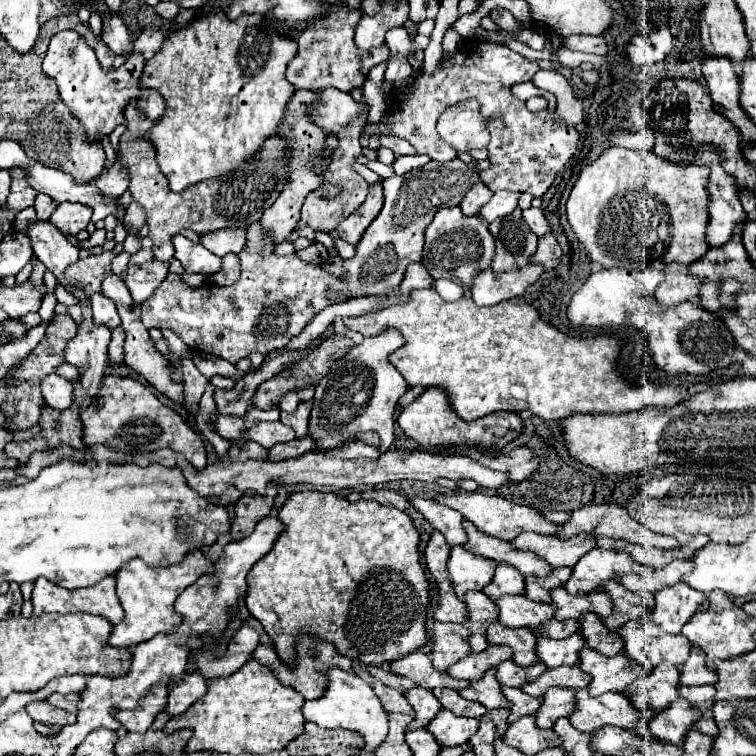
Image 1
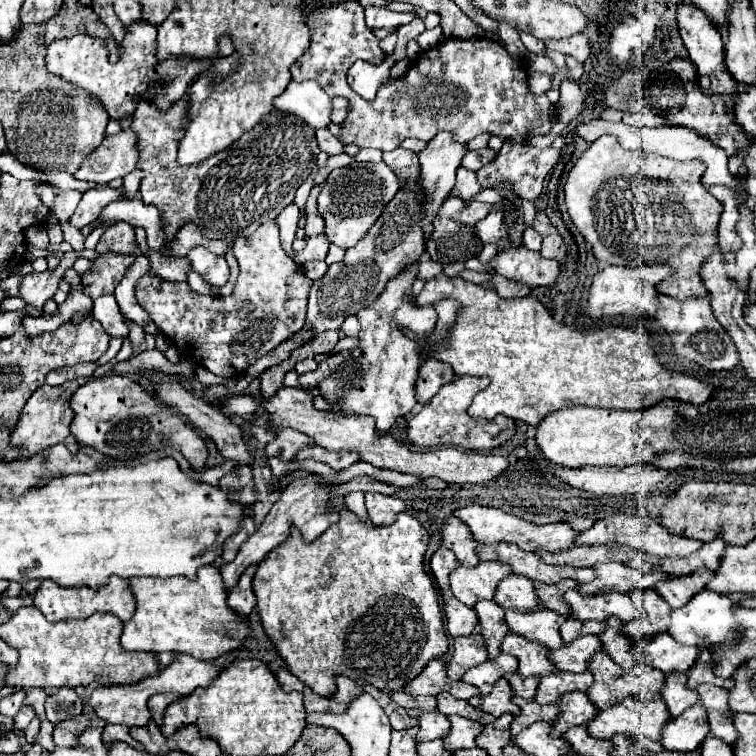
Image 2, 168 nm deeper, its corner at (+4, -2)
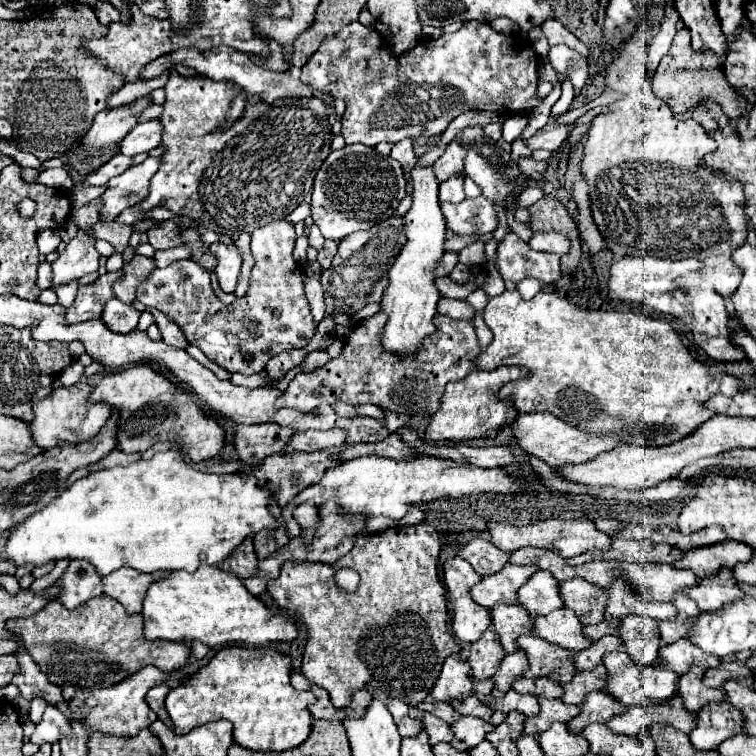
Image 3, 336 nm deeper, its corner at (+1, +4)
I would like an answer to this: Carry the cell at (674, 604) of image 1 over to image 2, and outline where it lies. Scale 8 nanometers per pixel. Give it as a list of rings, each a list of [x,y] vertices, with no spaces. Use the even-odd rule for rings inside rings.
[[[702,590],[690,598],[690,602],[682,608],[676,608],[670,612],[668,620],[668,634],[674,636],[682,644],[706,648],[708,644],[722,644],[730,640],[730,632],[734,628],[734,616],[732,616],[734,602],[728,596],[716,594],[712,590]]]

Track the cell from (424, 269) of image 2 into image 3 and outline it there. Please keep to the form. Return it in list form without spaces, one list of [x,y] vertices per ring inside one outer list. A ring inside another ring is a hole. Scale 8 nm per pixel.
[[[454,235],[445,241],[444,250],[445,252],[452,251],[458,253],[462,249],[475,243],[476,241],[477,237],[475,235],[465,235],[465,236]]]

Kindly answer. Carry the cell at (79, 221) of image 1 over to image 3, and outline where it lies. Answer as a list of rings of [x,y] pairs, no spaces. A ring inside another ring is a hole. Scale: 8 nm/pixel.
[[[147,158],[143,164],[131,166],[121,176],[107,182],[107,190],[101,196],[103,222],[113,222],[125,208],[139,204],[149,194],[149,180],[159,170],[161,158]]]

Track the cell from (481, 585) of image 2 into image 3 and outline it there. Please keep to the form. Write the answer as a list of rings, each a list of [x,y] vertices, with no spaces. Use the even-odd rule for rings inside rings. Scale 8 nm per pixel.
[[[507,564],[501,572],[493,576],[485,576],[479,584],[471,588],[471,598],[485,606],[487,610],[495,608],[497,604],[519,604],[517,590],[537,572],[531,566],[513,566]]]

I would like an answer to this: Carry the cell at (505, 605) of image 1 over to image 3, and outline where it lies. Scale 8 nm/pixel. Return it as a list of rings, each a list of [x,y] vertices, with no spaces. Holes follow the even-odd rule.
[[[569,608],[553,610],[547,616],[537,616],[533,632],[551,644],[559,644],[569,650],[583,650],[593,644],[585,634],[579,618]]]

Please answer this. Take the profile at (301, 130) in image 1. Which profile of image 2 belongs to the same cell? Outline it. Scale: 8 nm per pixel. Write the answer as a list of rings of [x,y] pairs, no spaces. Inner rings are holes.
[[[296,202],[288,204],[276,218],[274,222],[280,228],[280,240],[282,240],[282,248],[292,254],[292,240],[296,236],[296,228],[298,228],[298,220],[300,220],[300,210],[296,206]]]

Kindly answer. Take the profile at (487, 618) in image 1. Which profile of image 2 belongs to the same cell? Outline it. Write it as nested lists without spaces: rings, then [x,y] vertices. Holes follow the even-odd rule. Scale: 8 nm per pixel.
[[[494,600],[476,602],[474,610],[478,614],[478,622],[480,622],[480,630],[482,630],[484,640],[488,642],[492,638],[492,644],[486,644],[488,646],[488,658],[496,658],[500,654],[498,646],[500,646],[504,634],[508,632],[506,622],[504,622],[504,610]]]

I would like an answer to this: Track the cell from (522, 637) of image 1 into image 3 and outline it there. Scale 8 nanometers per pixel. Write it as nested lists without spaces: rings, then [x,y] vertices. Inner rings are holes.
[[[535,634],[521,636],[517,644],[527,652],[529,658],[529,670],[525,672],[527,678],[549,678],[557,684],[567,684],[577,674],[577,668],[573,664],[575,650],[549,644]]]

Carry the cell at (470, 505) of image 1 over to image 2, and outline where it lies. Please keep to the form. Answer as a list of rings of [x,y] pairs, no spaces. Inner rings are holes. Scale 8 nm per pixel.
[[[468,504],[468,506],[460,506],[454,510],[454,516],[460,518],[472,532],[476,542],[510,542],[516,544],[518,548],[526,550],[526,552],[534,552],[538,546],[546,548],[546,550],[564,550],[574,546],[574,538],[578,536],[578,532],[574,532],[566,522],[558,522],[558,524],[532,524],[526,522],[514,514],[508,514],[500,508],[492,508],[492,506],[482,506],[482,504]]]

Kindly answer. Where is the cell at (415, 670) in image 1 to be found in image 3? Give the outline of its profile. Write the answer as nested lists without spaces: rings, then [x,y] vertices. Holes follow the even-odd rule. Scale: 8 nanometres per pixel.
[[[449,656],[443,664],[443,670],[431,690],[431,698],[435,702],[453,702],[465,700],[471,694],[489,694],[493,690],[493,680],[473,680],[471,668],[467,662]]]

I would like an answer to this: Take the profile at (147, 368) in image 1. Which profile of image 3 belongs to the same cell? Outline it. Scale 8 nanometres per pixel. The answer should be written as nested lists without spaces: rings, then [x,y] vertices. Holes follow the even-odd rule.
[[[237,424],[235,432],[235,448],[239,458],[249,466],[263,464],[267,456],[283,454],[285,446],[295,434],[293,428],[283,428],[277,424]]]

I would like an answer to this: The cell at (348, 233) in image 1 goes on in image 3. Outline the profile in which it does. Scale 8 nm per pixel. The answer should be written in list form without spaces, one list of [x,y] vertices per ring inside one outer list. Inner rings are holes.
[[[363,144],[345,146],[343,150],[331,152],[315,176],[311,218],[325,238],[339,242],[351,232],[369,230],[391,218],[405,198],[405,184],[401,166],[391,156],[383,156]]]

